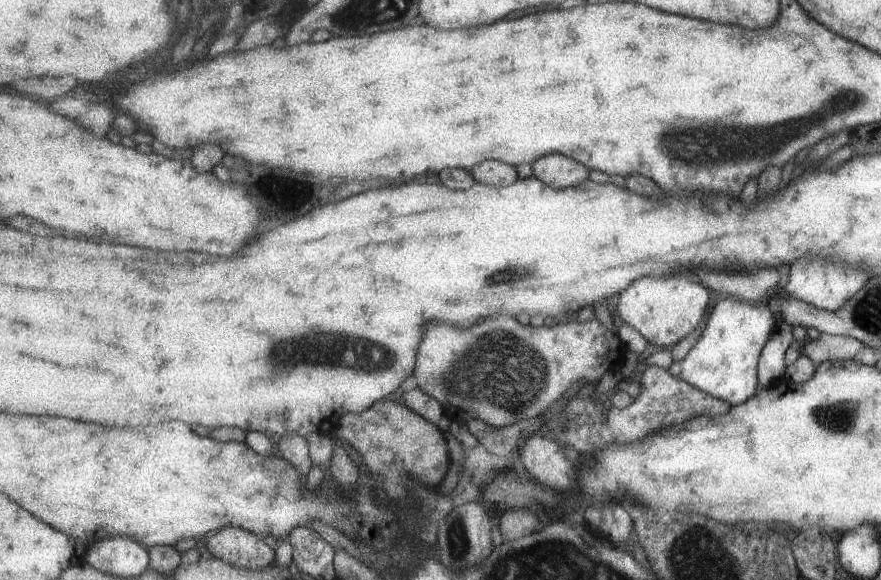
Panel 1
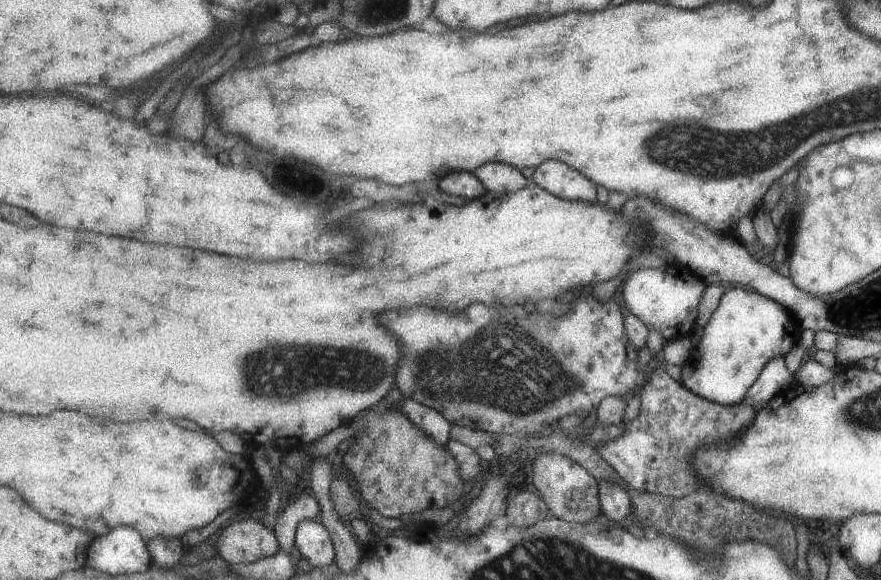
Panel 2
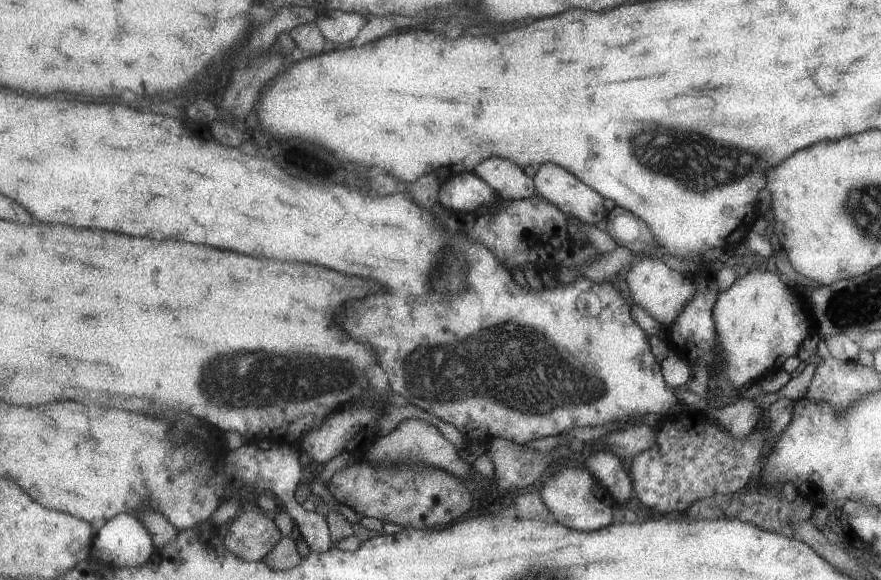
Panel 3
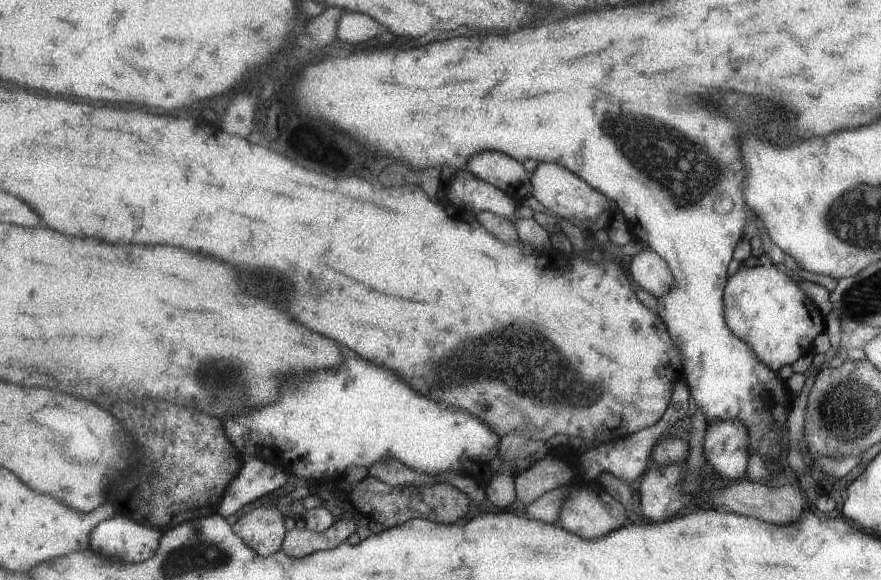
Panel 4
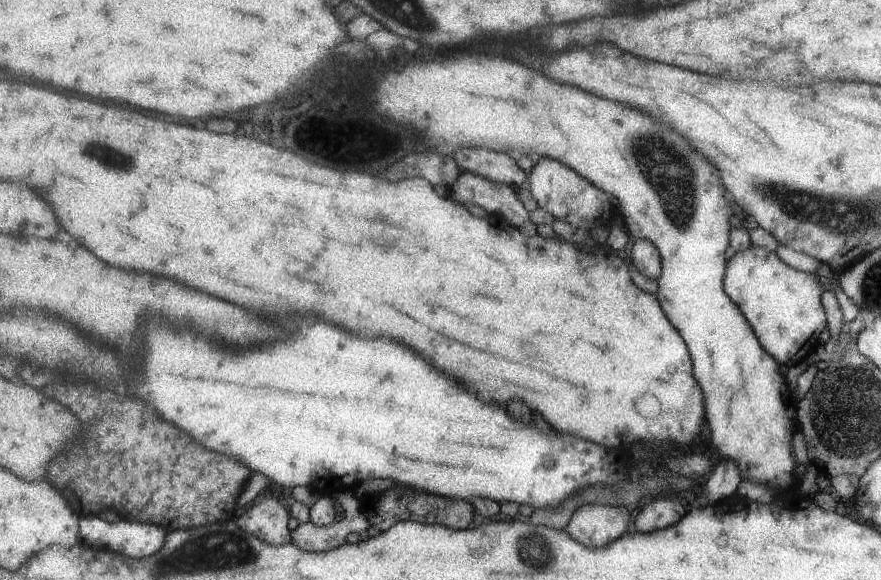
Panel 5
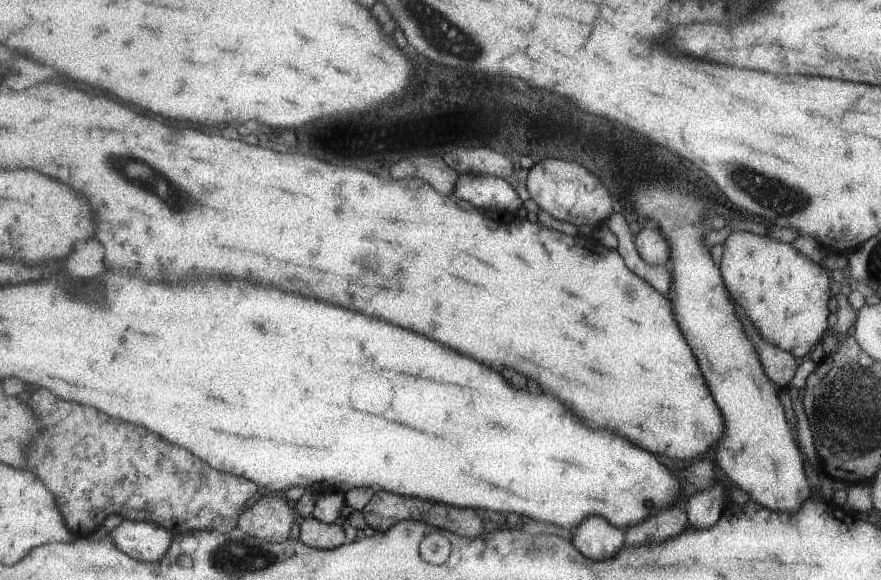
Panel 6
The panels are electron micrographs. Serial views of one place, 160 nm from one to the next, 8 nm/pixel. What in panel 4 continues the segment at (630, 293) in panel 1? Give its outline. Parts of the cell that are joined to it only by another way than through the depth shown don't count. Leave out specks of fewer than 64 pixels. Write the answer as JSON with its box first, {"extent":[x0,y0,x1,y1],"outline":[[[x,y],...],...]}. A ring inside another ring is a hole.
{"extent":[630,250,674,299],"outline":[[[643,250],[632,258],[630,274],[637,286],[657,299],[663,297],[674,284],[668,263],[651,250]]]}

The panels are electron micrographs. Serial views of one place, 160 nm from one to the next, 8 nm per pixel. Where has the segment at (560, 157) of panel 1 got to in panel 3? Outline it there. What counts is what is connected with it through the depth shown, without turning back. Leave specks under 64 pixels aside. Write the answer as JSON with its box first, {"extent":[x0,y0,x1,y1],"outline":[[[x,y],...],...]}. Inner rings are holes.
{"extent":[534,164,607,225],"outline":[[[543,164],[539,166],[534,178],[538,196],[582,223],[595,225],[607,218],[605,197],[563,166]]]}

